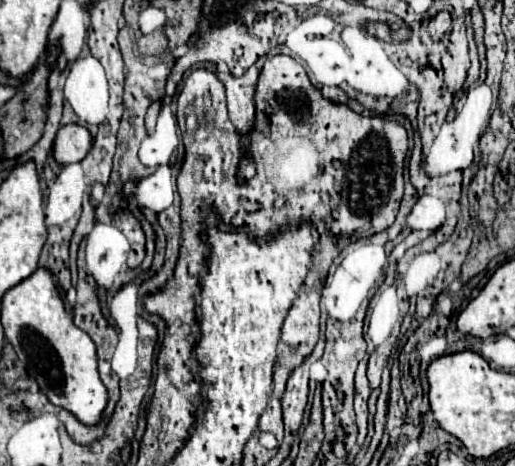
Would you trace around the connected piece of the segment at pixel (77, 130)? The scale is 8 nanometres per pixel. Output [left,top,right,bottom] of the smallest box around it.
[52,124,92,164]

